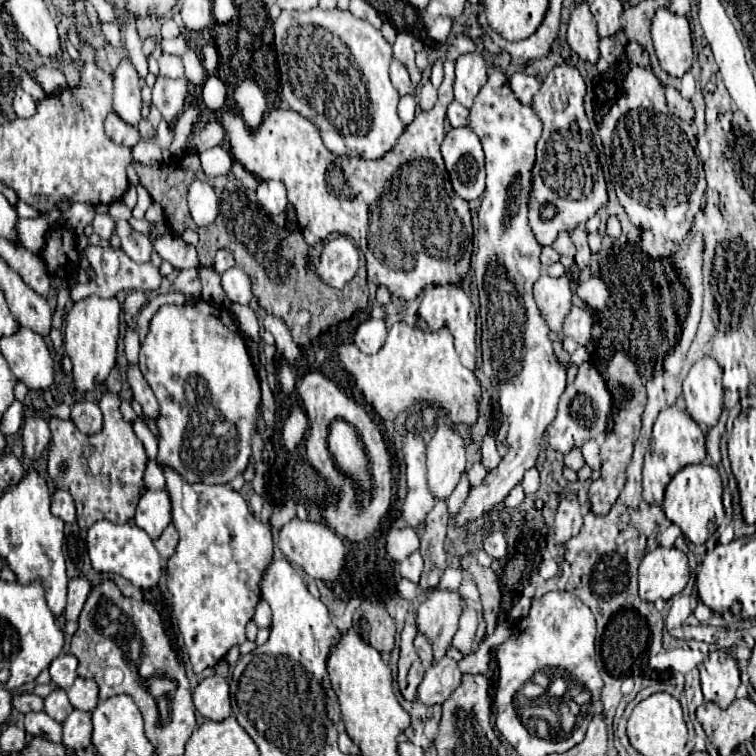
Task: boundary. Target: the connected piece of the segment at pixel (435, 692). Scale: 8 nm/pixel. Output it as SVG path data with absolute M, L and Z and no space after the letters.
M444 657L440 663L432 665L420 687L418 687L418 699L424 703L424 705L436 705L436 703L444 703L452 693L454 689L460 685L460 669L458 669L458 663L450 657Z

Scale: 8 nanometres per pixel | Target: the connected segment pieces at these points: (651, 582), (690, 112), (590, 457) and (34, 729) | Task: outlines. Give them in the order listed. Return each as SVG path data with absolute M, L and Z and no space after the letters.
M656 547L644 555L638 569L640 597L644 601L668 601L686 587L688 575L688 559L680 549Z
M673 87L665 88L666 103L671 113L688 123L692 122L695 110L690 101L685 100Z
M590 439L590 441L586 441L586 443L582 445L584 461L586 461L586 465L592 467L592 469L600 469L600 453L598 453L598 451L600 451L600 449L598 449L598 443L596 443L594 439Z
M44 711L28 713L24 719L26 733L32 737L44 737L52 743L62 743L62 725L48 717Z

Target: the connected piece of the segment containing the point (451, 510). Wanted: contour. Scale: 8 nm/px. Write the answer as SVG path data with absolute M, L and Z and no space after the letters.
M464 473L464 475L462 475L462 479L460 479L460 483L456 485L454 493L448 497L448 521L450 521L450 523L452 523L454 515L460 511L460 507L464 505L466 497L468 497L468 491L470 491L470 485L468 485L466 473Z

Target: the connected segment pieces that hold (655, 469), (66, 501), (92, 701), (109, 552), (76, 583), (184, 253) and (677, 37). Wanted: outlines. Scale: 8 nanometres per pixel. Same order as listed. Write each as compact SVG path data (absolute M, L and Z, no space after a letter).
M676 405L660 411L654 429L652 429L652 437L650 437L650 451L644 457L644 479L642 479L642 487L644 487L644 499L648 503L656 503L662 505L664 499L664 489L670 483L670 479L686 465L692 463L702 463L706 459L706 447L704 447L704 433L698 427L698 423L686 413L686 409L678 409Z
M56 489L52 495L52 513L60 517L66 523L72 523L76 519L76 507L72 503L72 497L64 489Z
M78 677L66 693L72 707L80 711L94 711L94 707L98 705L98 685L94 679Z
M98 521L90 527L86 543L96 571L108 571L108 573L114 571L124 579L128 579L138 589L152 589L158 585L162 575L160 553L156 551L154 541L140 527L130 527L128 523L112 525L110 521Z
M76 577L68 583L68 605L64 611L66 619L66 633L74 635L78 627L78 615L82 611L82 605L90 593L90 581L86 577Z
M166 233L166 235L150 235L150 241L152 241L152 247L154 251L164 259L164 261L170 261L176 269L190 269L190 267L198 267L198 255L196 255L196 247L194 245L188 245L184 243L178 235L174 233Z
M658 9L652 17L652 43L656 57L668 75L682 77L690 71L694 53L686 17L678 17L668 9Z

